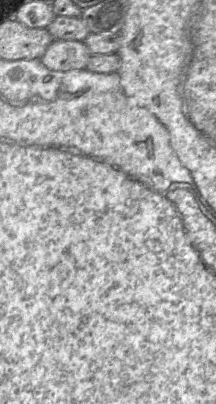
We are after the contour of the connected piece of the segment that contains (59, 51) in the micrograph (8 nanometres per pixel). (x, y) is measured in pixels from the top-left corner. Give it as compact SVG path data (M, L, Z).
M54 40L40 60L53 71L83 70L91 56L84 42Z

